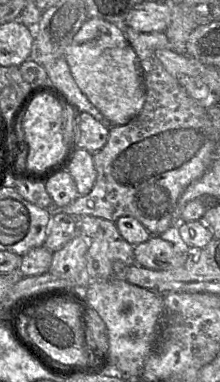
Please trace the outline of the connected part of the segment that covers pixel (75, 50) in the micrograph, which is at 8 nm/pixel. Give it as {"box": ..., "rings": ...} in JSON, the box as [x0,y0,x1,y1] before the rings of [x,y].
{"box":[64,18,146,126],"rings":[[[87,18],[66,47],[64,57],[75,83],[110,126],[125,125],[140,113],[146,98],[143,74],[122,25]]]}

